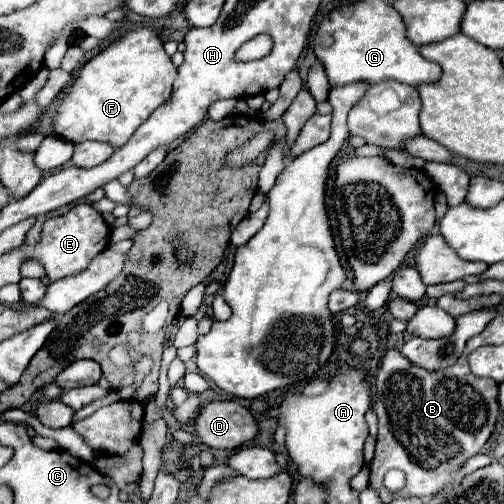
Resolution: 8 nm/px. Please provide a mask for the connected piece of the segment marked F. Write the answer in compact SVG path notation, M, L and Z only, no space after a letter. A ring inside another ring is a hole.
M145 26L133 28L77 72L73 84L59 98L55 132L73 144L97 140L123 146L135 134L135 128L167 100L175 76L177 68L165 54L159 36Z

